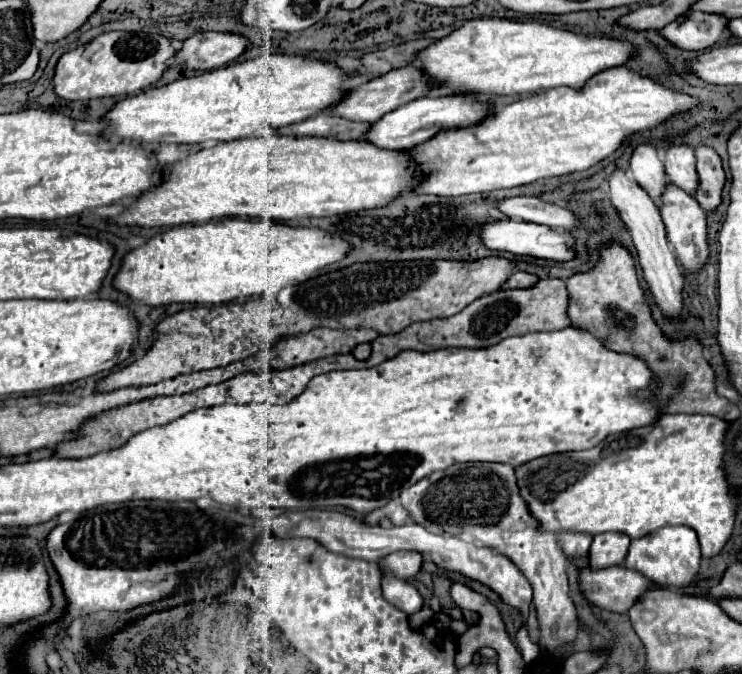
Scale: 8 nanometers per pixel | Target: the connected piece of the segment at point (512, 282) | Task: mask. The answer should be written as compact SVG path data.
M518 271L518 273L512 273L508 279L506 279L506 283L500 287L500 289L516 289L516 287L530 287L530 285L534 285L538 279L534 277L534 275L530 275L530 273L522 273L522 271Z

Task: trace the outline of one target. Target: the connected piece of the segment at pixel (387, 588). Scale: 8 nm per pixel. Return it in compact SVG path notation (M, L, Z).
M384 575L382 577L382 591L384 591L384 597L394 607L398 607L400 611L404 611L406 615L414 615L414 613L418 613L422 609L422 605L420 605L422 597L418 595L416 587L412 587L410 583L406 583L402 579Z

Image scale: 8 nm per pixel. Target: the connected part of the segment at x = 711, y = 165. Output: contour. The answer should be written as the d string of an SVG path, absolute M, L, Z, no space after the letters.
M712 147L696 149L696 171L700 177L696 201L706 213L712 213L722 203L722 189L726 183L720 157Z

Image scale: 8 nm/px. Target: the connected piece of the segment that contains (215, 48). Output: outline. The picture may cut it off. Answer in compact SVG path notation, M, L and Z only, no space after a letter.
M196 33L184 41L176 65L186 71L212 71L236 61L250 49L250 41L236 33Z

